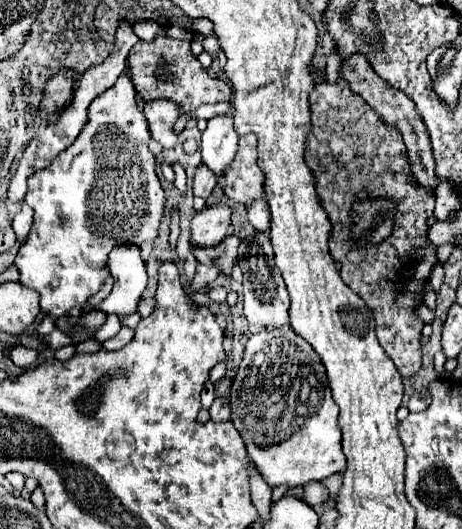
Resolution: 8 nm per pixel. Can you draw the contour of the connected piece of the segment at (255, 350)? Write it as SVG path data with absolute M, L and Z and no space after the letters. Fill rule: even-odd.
M288 325L270 331L264 329L250 337L250 341L246 343L244 359L238 367L236 377L232 379L230 407L232 423L246 443L248 457L254 461L258 473L270 487L306 485L310 481L322 481L346 469L346 457L340 445L342 433L336 421L338 405L330 395L324 365L310 343L296 335Z

